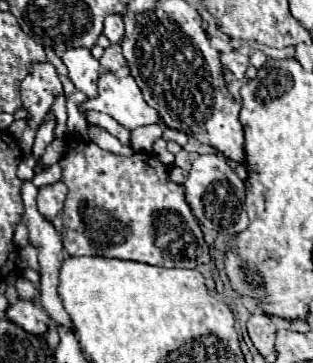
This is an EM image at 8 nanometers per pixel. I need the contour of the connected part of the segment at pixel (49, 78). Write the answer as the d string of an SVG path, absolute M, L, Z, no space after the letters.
M49 62L31 66L31 74L21 84L23 108L29 112L27 128L23 130L23 134L19 138L19 146L25 156L31 154L35 132L41 126L45 114L51 110L55 96L61 92L63 92L63 84L61 84L55 68Z

